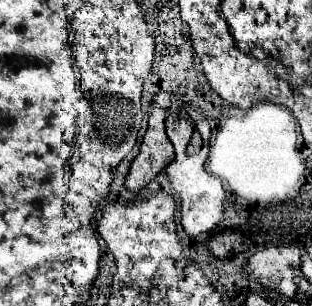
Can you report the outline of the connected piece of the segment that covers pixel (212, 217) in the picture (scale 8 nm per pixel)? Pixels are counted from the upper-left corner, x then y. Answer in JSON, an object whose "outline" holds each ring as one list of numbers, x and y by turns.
{"outline":[[182,105,182,107,192,117,194,127,200,131,200,135,204,139,204,145,202,145,202,151,196,157,188,157,188,159,194,159,192,165,190,163,184,163,182,169,166,169,166,171,168,171,168,177,170,177,172,187,176,189,176,193,182,199,180,223,182,223,184,231,190,237,198,237,202,233,210,233,210,231,216,231,218,229,220,221,224,219,224,211,228,207,228,197,226,197,226,191,222,187,222,181,218,177,212,177,210,173,204,171,204,161,206,161,206,151,208,151,208,137,210,137,210,125,206,123,206,119,192,105]]}

